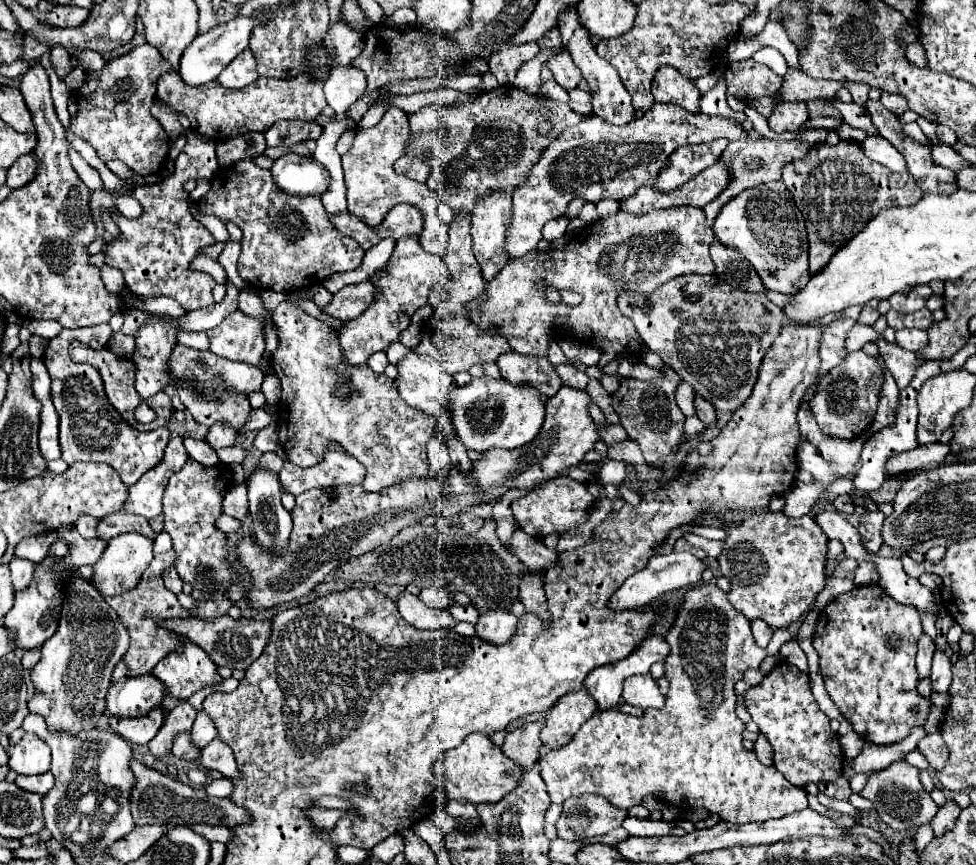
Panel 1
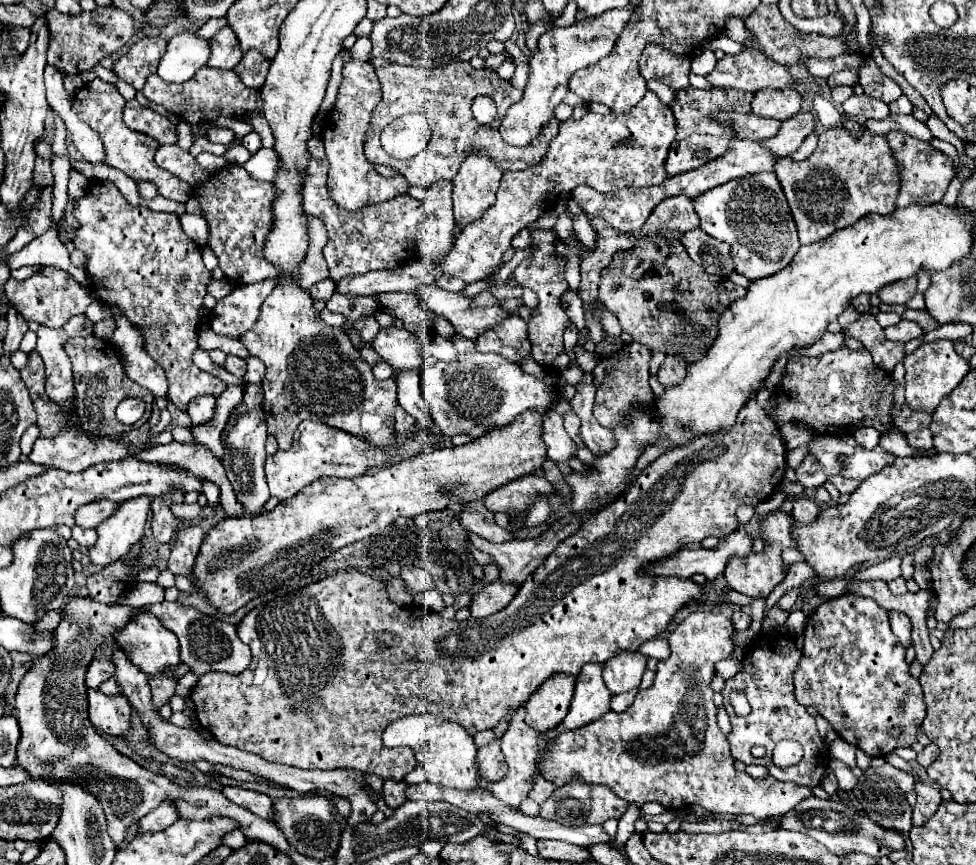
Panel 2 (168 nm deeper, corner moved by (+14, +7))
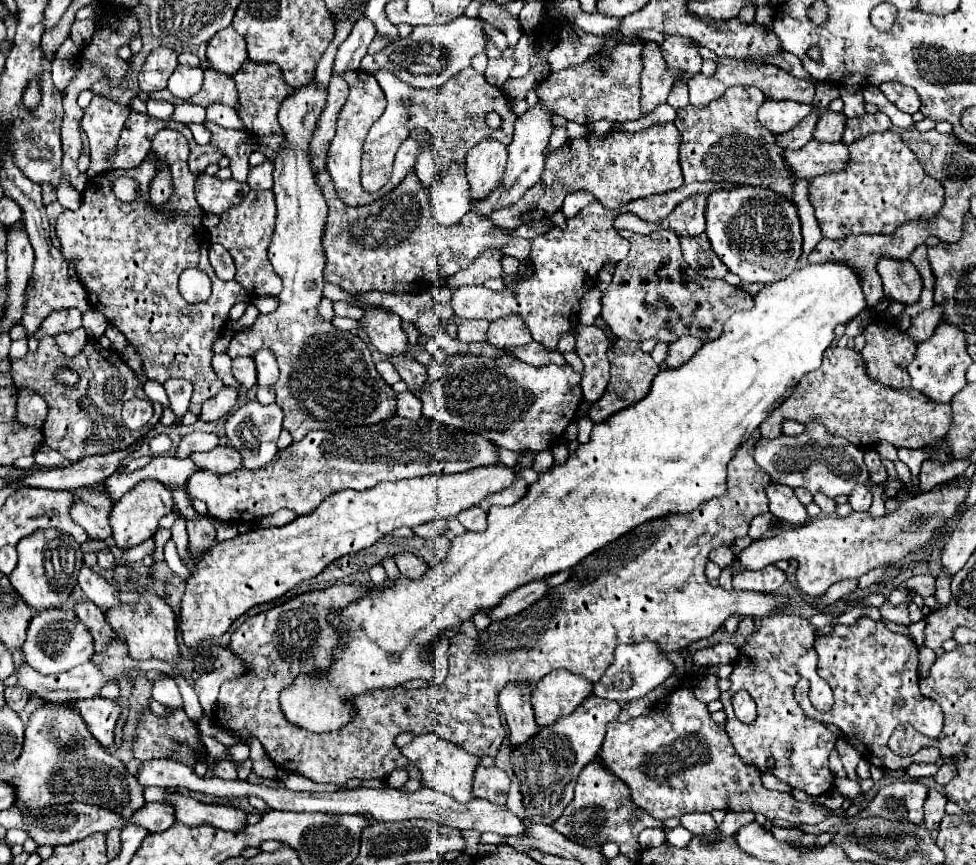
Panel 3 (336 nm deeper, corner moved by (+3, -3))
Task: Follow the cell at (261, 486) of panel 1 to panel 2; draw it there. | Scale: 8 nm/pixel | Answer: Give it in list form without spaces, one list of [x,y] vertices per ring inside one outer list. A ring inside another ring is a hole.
[[[248,410],[244,416],[240,416],[234,424],[234,428],[228,432],[224,440],[224,470],[234,486],[236,498],[244,508],[244,514],[248,516],[260,516],[264,512],[264,504],[270,498],[270,490],[266,484],[264,476],[264,464],[266,464],[266,424],[264,424],[264,412],[258,410]]]

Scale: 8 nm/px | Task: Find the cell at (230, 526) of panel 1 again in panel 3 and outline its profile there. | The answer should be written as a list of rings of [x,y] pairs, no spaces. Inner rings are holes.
[[[141,480],[137,482],[123,498],[119,498],[109,514],[109,522],[113,528],[113,540],[119,548],[133,548],[145,540],[149,540],[155,530],[157,522],[175,508],[171,492],[159,480]]]

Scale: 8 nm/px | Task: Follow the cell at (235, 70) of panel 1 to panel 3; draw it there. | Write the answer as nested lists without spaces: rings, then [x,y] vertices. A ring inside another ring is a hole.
[[[231,26],[227,30],[219,30],[219,34],[215,34],[215,38],[207,44],[207,60],[209,66],[221,74],[235,74],[235,70],[239,70],[239,66],[247,60],[243,36],[239,36]]]

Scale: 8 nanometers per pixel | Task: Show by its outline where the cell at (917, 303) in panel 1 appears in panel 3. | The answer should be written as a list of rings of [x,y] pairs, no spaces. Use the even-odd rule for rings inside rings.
[[[881,258],[877,262],[877,272],[883,280],[885,294],[901,304],[915,304],[923,290],[921,276],[909,260]]]

